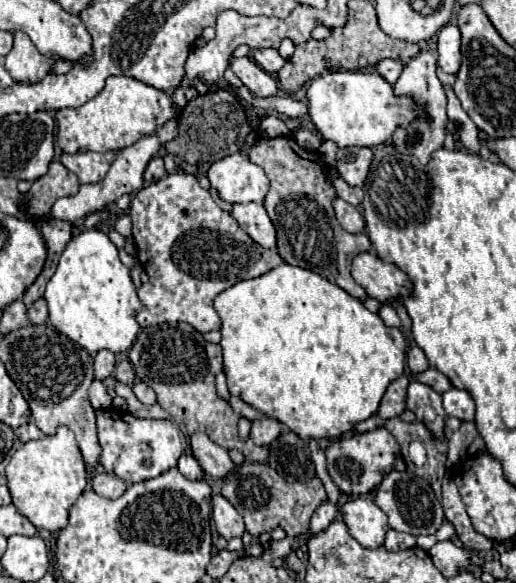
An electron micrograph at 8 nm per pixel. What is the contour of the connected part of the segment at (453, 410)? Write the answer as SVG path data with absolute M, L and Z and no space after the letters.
M452 387L448 389L448 393L442 395L442 399L444 399L444 409L448 415L458 417L460 421L474 421L476 407L474 407L472 397L466 391Z

